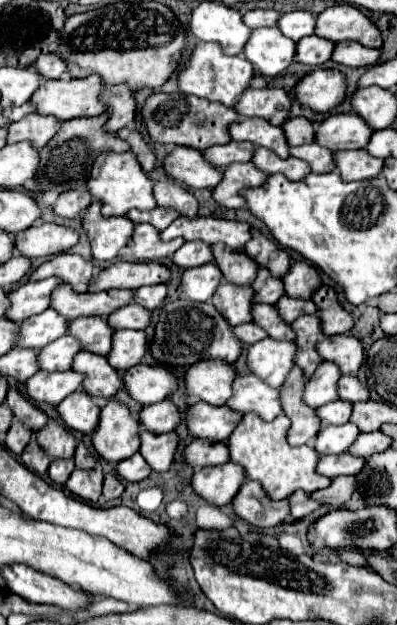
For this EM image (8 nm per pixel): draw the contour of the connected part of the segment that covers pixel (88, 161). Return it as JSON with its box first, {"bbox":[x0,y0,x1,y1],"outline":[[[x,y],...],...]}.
{"bbox":[35,114,129,192],"outline":[[[101,114],[93,118],[73,118],[73,120],[63,122],[59,134],[51,138],[51,142],[41,150],[41,164],[39,164],[35,178],[43,192],[45,190],[65,192],[71,188],[87,188],[91,166],[97,154],[103,154],[107,150],[115,150],[115,152],[129,150],[129,144],[125,140],[105,130],[107,120],[109,120],[109,114]]]}

